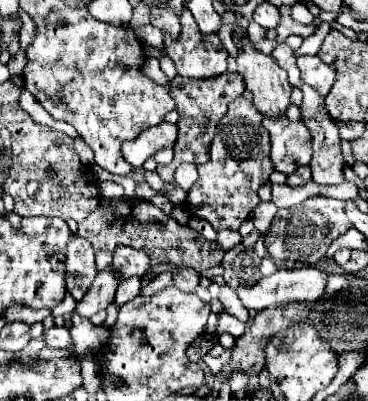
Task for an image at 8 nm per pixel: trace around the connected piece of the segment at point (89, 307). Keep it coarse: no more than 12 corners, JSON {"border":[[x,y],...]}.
{"border":[[113,265],[99,271],[77,303],[81,317],[91,317],[113,303],[121,277]]}

